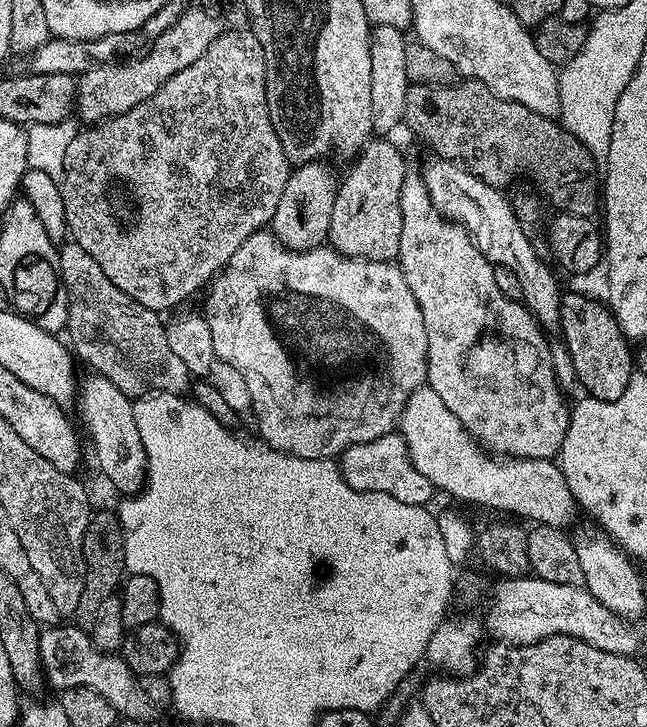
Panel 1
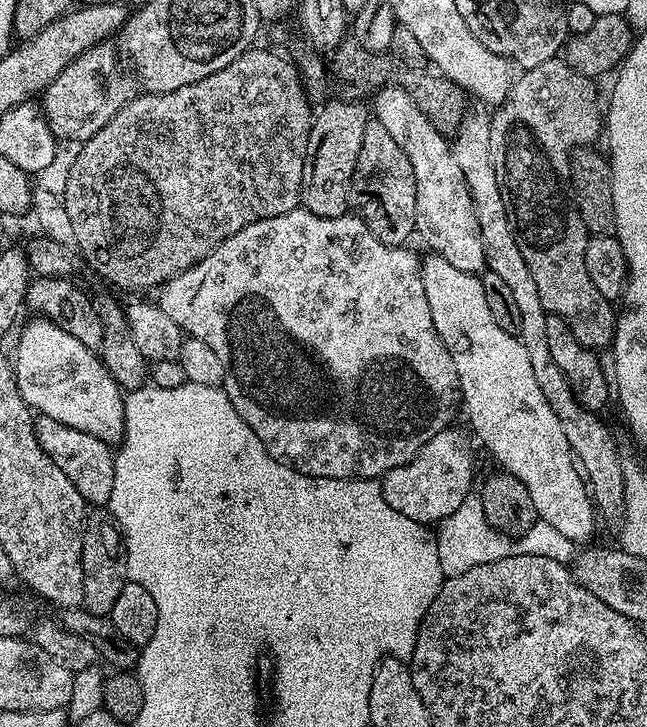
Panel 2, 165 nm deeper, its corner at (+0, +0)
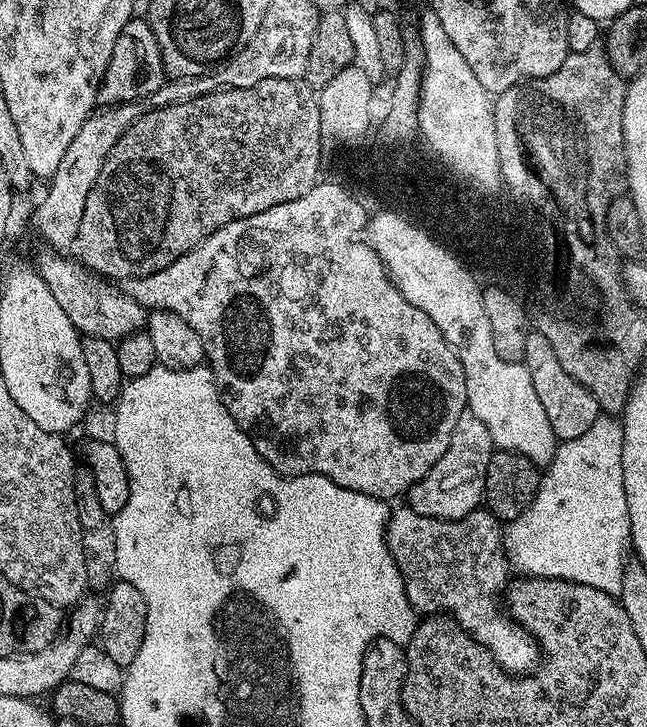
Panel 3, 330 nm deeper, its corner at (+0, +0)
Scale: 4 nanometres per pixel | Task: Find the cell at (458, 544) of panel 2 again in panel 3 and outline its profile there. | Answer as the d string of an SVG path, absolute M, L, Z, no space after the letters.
M605 414L597 416L590 430L578 438L557 443L551 464L540 478L540 489L530 506L503 529L504 550L508 563L524 576L553 576L559 580L594 586L619 597L626 555L630 548L630 518L626 510L626 490L622 486L623 423Z

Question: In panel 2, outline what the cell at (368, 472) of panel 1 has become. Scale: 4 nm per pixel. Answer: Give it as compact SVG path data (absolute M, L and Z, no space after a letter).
M456 426L443 428L410 462L390 470L379 481L380 492L398 514L414 518L414 522L425 526L445 520L473 491L472 488L472 444L467 431L459 432Z

